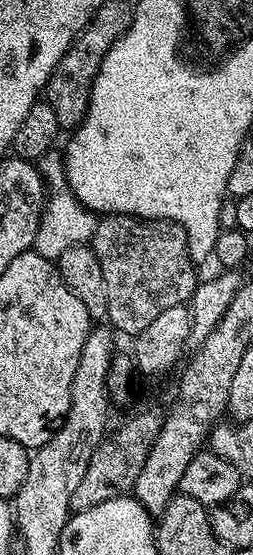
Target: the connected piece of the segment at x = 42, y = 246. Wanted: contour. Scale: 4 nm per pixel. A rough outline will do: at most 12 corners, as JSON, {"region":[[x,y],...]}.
{"region":[[52,147],[36,161],[45,198],[35,253],[58,260],[90,243],[99,218]]}

